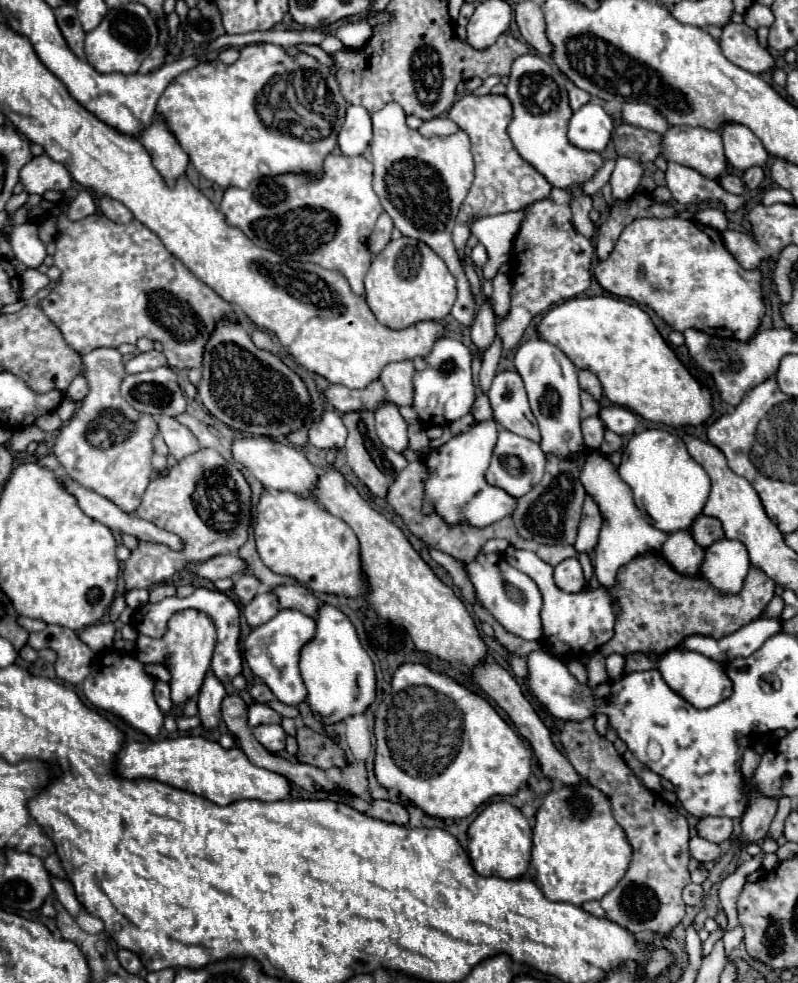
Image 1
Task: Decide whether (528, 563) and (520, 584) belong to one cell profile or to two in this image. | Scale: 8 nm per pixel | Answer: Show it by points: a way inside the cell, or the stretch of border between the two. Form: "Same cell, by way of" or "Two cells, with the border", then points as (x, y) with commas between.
Two cells, with the border (503, 554), (504, 559), (512, 567), (519, 569), (522, 573), (526, 573), (538, 585), (539, 592), (542, 592), (542, 640)

